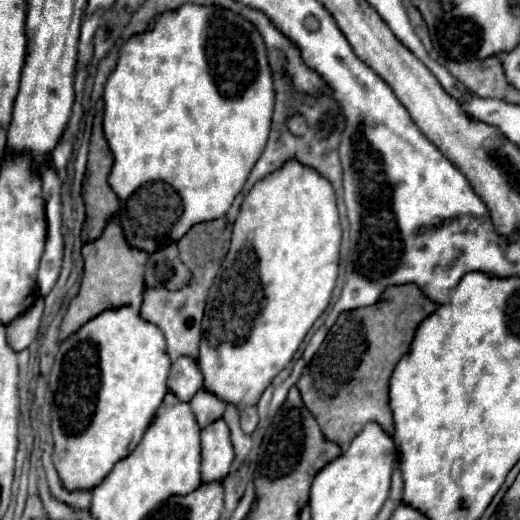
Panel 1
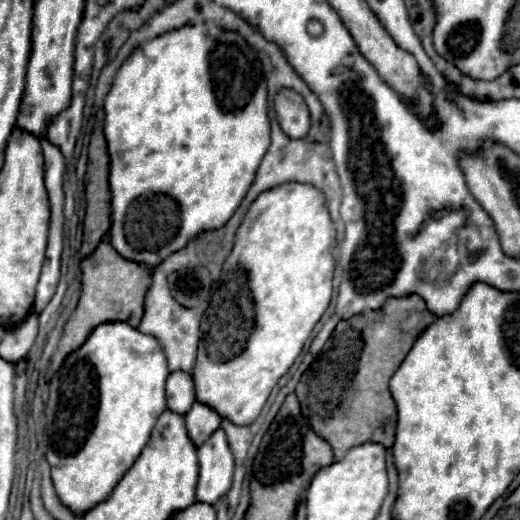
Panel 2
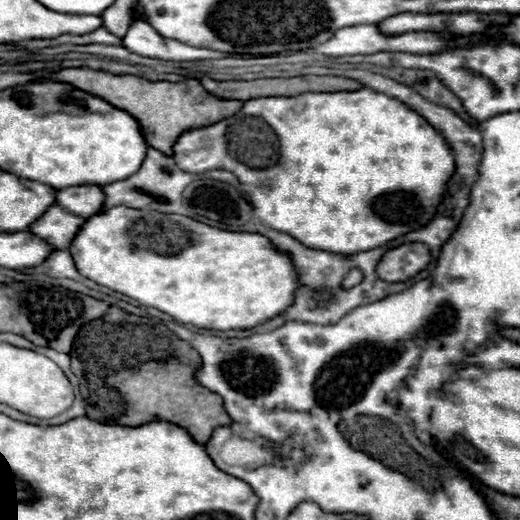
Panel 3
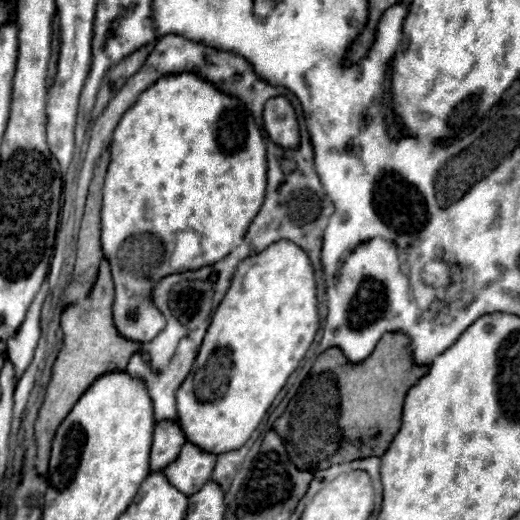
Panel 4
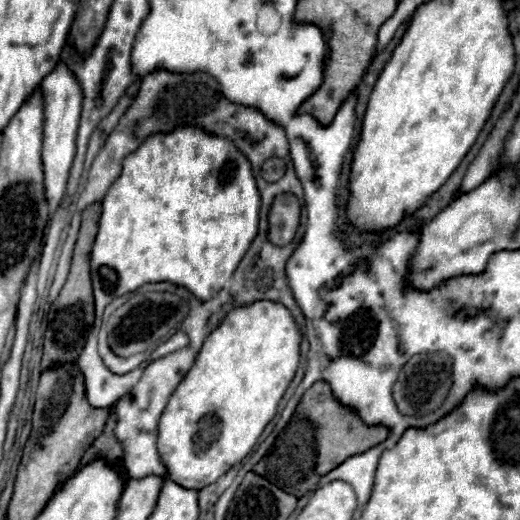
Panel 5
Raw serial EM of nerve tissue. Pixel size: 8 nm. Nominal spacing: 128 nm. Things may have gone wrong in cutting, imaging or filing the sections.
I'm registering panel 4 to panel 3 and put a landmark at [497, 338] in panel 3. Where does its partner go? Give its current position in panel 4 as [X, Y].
[377, 40]

